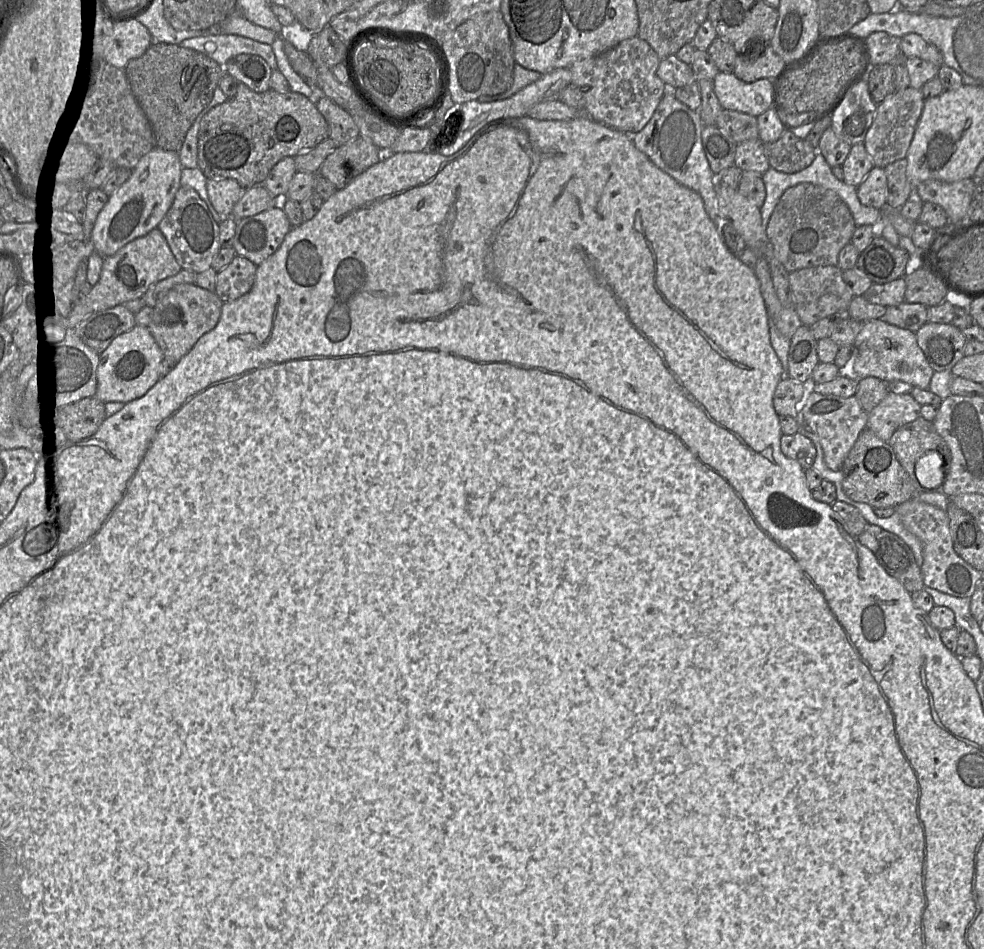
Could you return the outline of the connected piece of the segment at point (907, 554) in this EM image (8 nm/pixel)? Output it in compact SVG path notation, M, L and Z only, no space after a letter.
M868 523L857 539L872 551L885 571L897 579L908 592L923 590L921 569L912 550L900 537Z

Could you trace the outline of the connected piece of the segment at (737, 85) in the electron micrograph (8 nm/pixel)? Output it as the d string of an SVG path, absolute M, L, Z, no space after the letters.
M719 72L713 79L714 92L724 109L734 110L758 117L774 106L775 82L760 79L752 83L738 79L734 73Z

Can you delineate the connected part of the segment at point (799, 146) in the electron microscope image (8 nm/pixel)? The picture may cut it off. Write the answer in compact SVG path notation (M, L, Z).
M786 129L777 141L764 145L770 167L787 174L809 167L816 156L814 147L796 137L790 129Z

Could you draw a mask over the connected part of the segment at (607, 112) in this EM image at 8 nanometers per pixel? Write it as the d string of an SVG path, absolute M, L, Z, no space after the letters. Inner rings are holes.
M637 35L596 56L580 59L567 69L571 83L582 92L582 115L626 134L641 131L652 118L667 85L657 75L660 58Z

